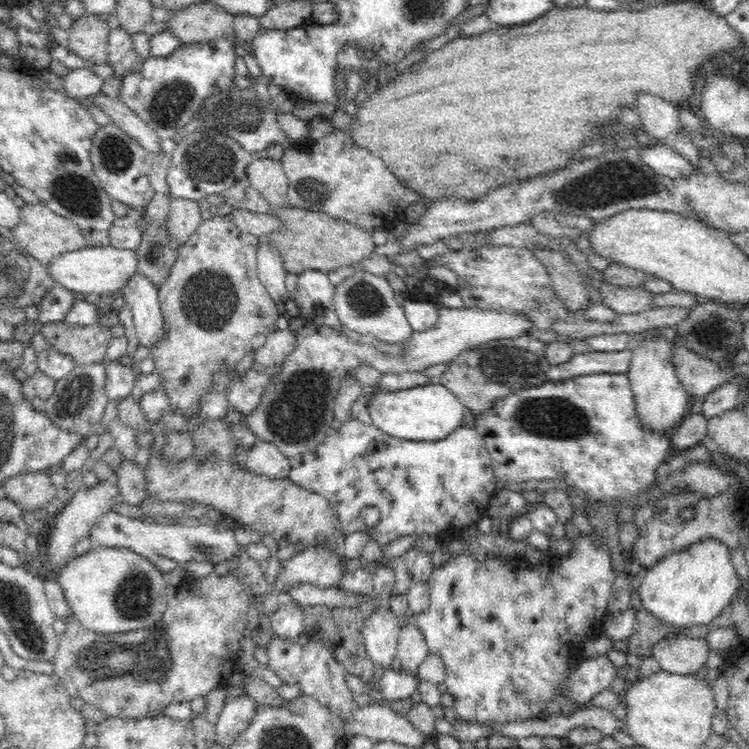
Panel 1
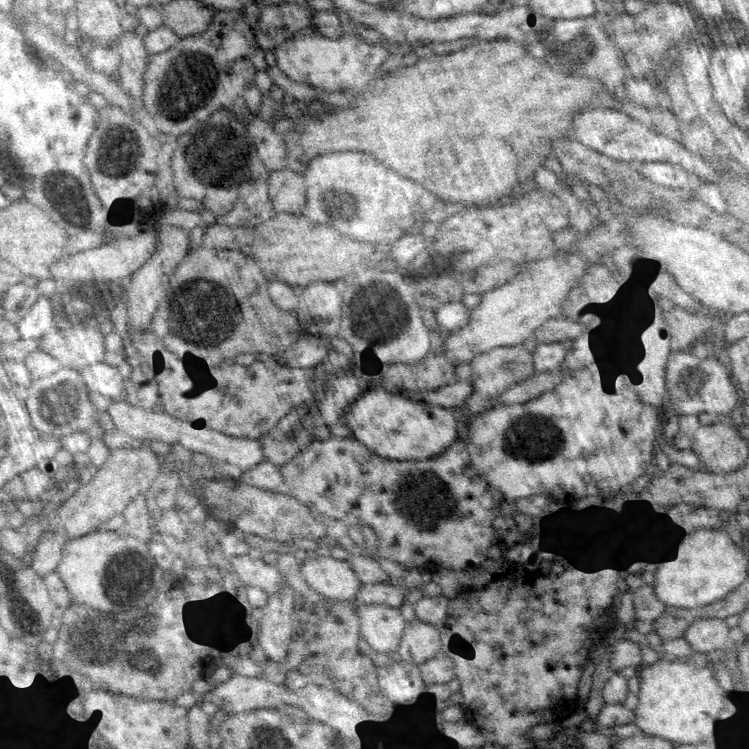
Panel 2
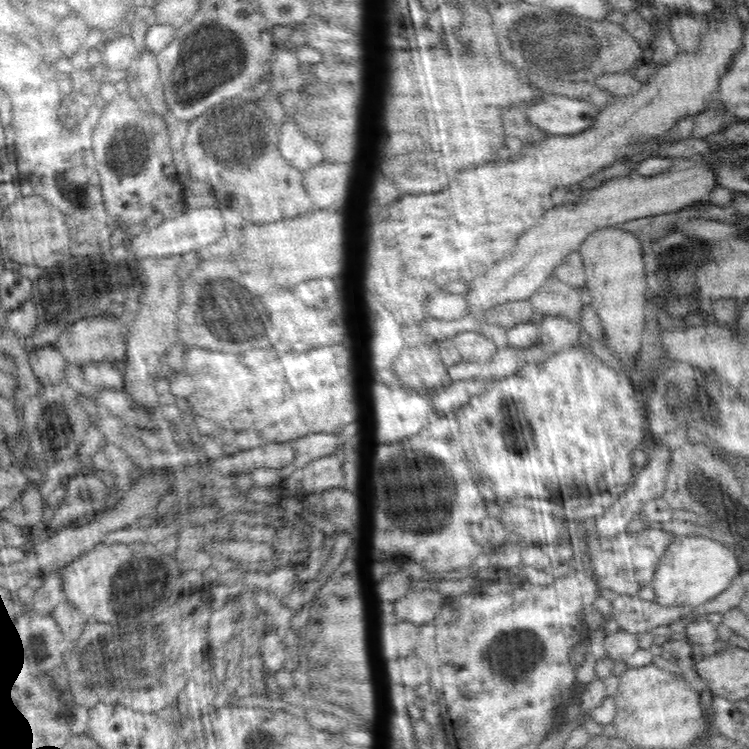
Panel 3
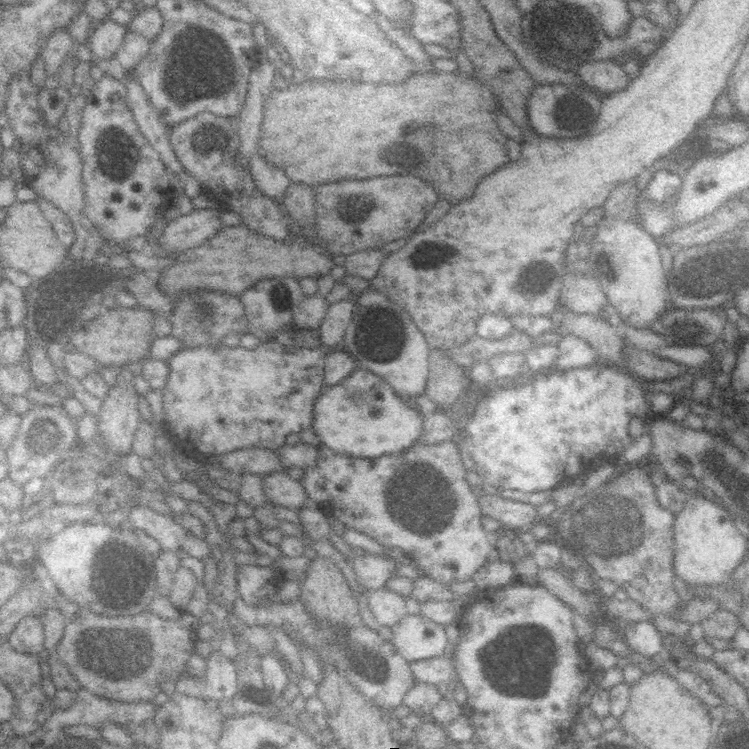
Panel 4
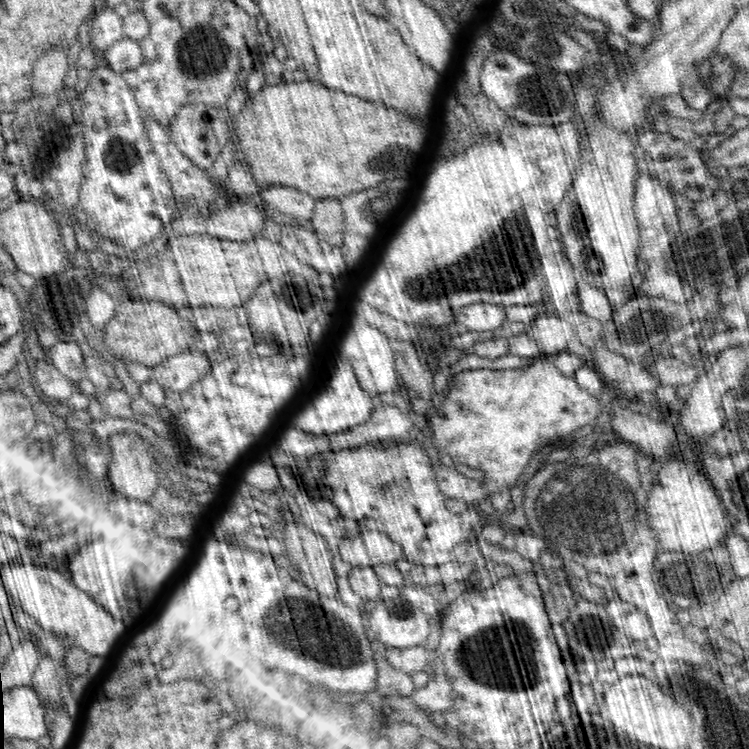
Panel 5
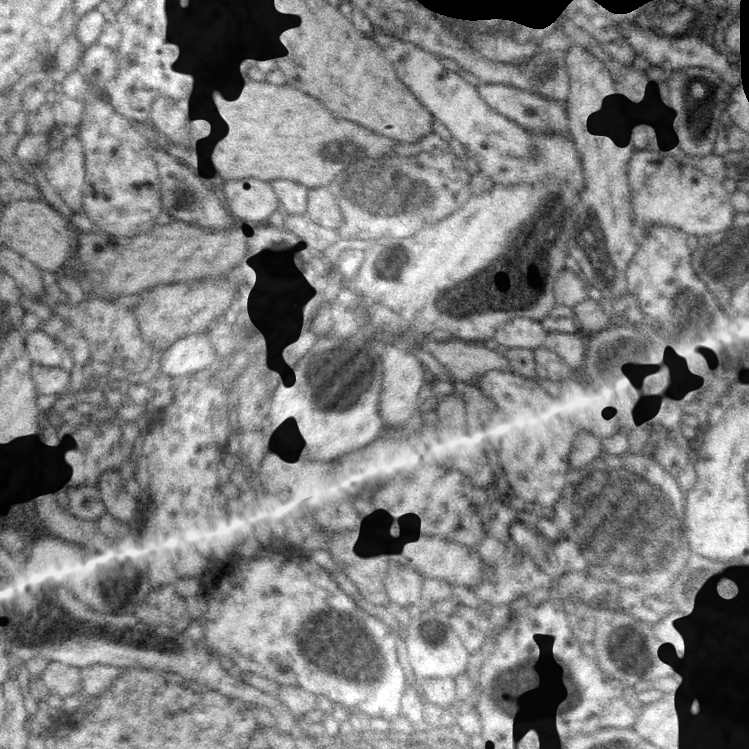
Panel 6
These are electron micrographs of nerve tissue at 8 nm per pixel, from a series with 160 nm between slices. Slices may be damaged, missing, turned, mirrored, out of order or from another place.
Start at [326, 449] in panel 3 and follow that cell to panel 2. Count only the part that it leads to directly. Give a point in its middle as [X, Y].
[144, 426]

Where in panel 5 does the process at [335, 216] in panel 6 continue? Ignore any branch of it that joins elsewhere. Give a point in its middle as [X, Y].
[328, 222]

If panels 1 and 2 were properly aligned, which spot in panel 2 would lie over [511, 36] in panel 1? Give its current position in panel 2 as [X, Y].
[535, 41]

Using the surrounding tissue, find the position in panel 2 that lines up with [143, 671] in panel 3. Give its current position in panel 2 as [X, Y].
[136, 661]

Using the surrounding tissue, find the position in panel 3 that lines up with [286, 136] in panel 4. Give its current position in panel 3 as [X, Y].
[316, 118]

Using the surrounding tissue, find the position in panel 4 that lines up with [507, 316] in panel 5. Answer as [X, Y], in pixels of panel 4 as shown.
[532, 332]

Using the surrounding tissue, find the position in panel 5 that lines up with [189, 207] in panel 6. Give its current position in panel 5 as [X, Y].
[192, 220]

